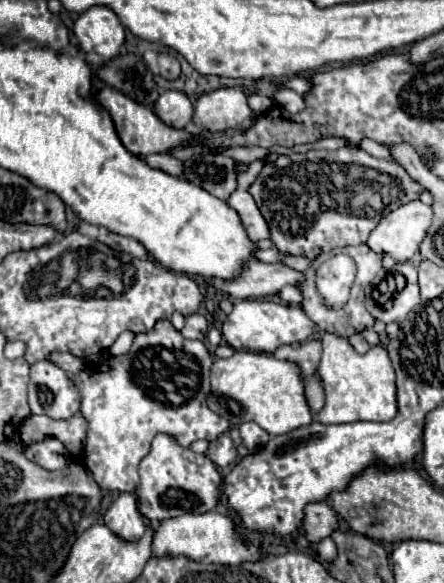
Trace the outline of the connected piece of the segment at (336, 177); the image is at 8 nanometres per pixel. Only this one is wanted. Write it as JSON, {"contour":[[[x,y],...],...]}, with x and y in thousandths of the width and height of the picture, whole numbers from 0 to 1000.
{"contour":[[[770,252],[757,259],[703,256],[689,262],[631,266],[617,280],[599,280],[577,310],[559,321],[559,331],[572,338],[586,365],[608,386],[613,413],[626,431],[640,437],[689,437],[694,444],[712,444],[721,434],[739,434],[757,424],[824,417],[833,396],[860,372],[901,352],[941,341],[955,328],[959,324],[932,310],[901,280],[847,273],[811,252]]]}

